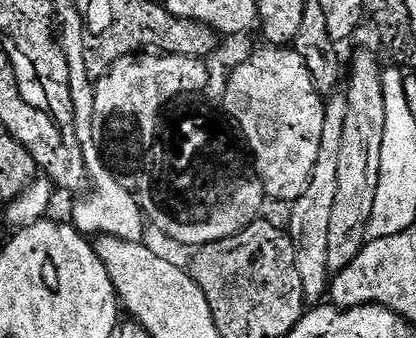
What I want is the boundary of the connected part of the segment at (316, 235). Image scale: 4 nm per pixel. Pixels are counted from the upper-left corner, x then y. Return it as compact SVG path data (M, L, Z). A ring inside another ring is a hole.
M336 92L325 101L322 142L319 145L318 160L313 174L306 184L302 196L291 203L286 229L294 244L294 256L298 276L302 276L302 292L305 303L320 304L325 301L330 290L330 271L326 260L326 239L330 236L330 215L334 208L334 196L338 193L338 160L342 149L342 131L346 128L348 115L348 95Z

